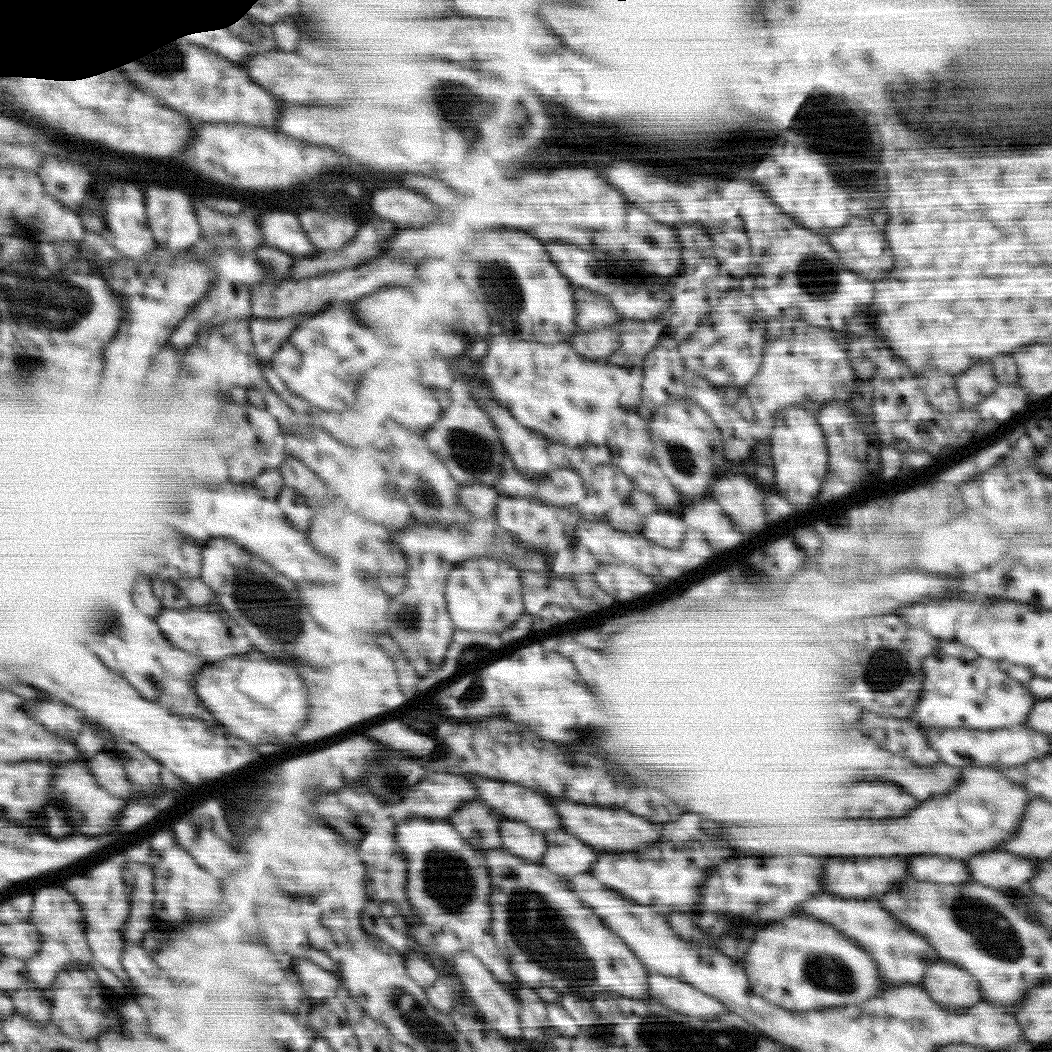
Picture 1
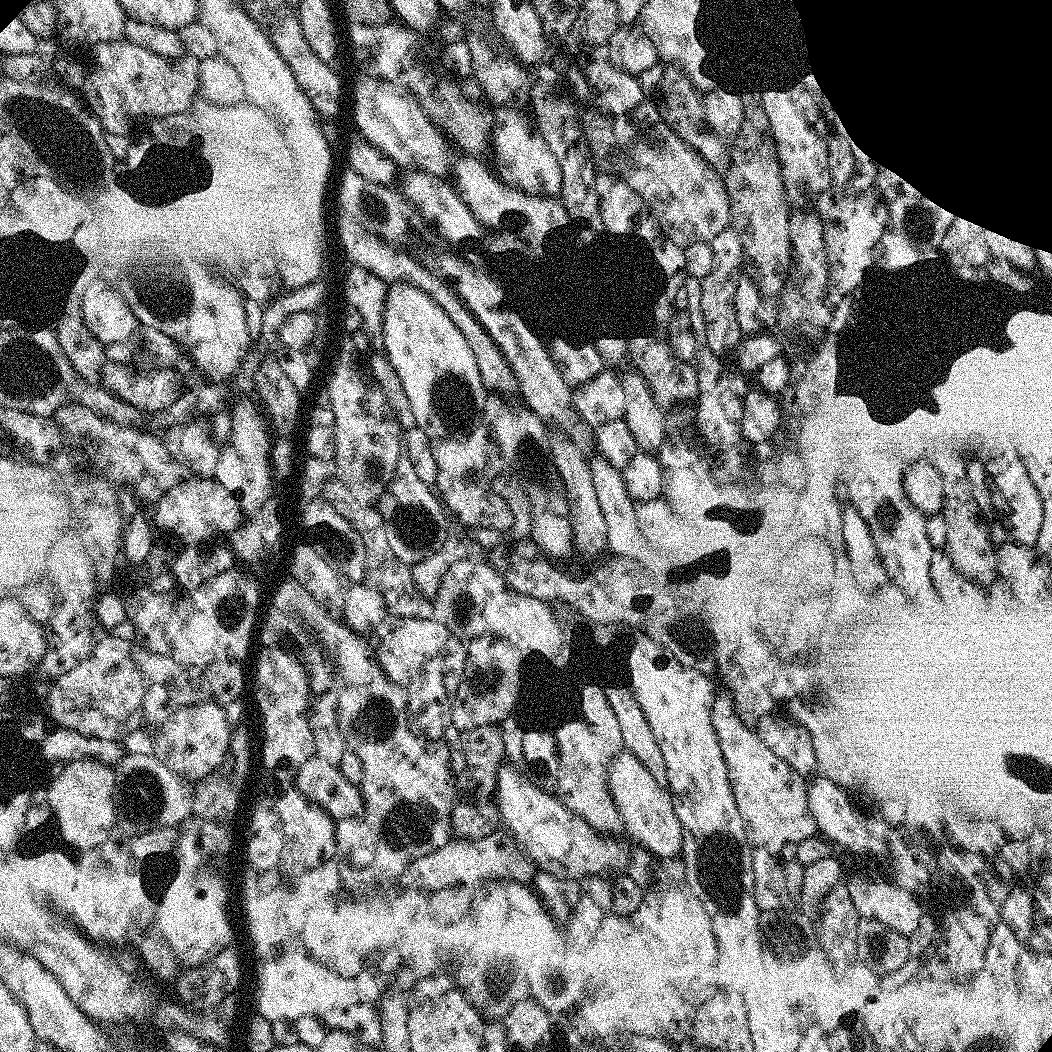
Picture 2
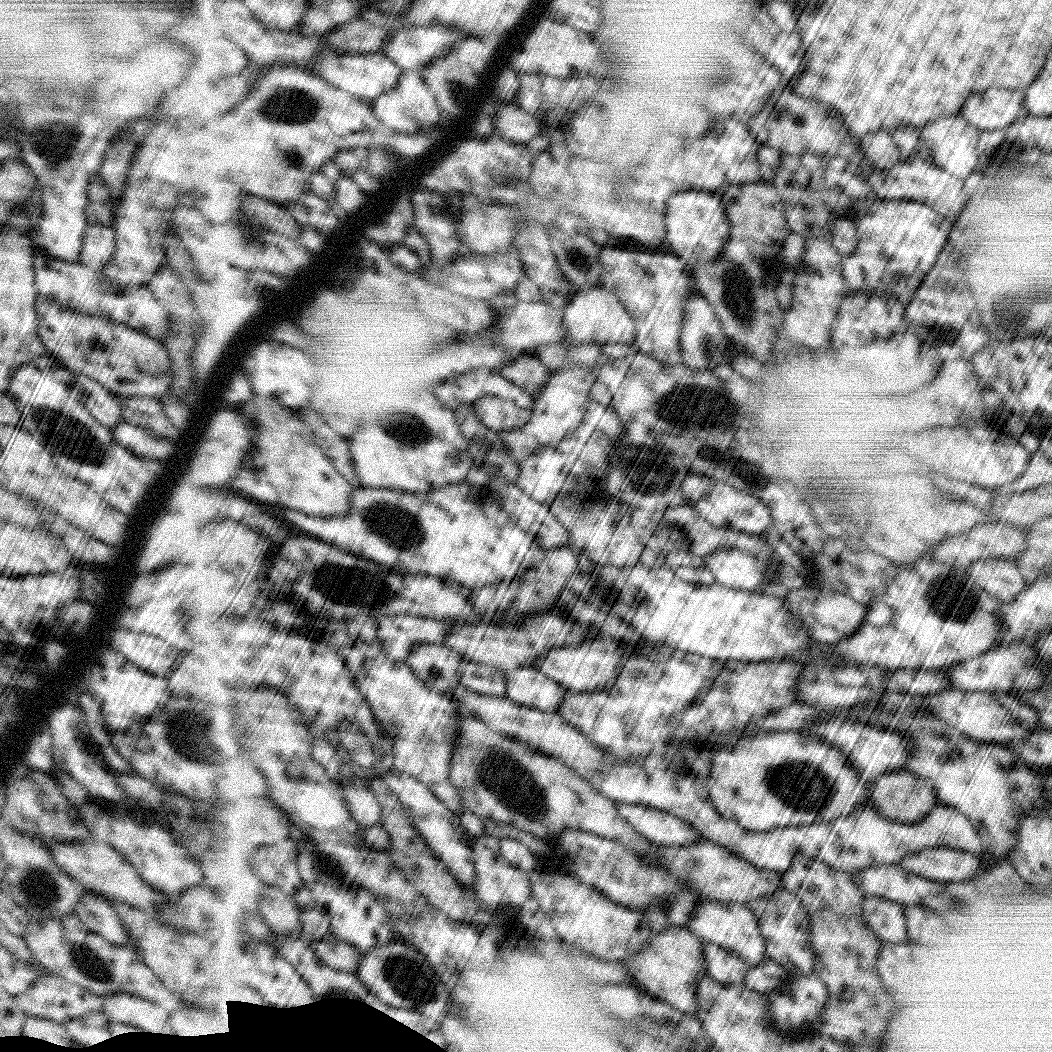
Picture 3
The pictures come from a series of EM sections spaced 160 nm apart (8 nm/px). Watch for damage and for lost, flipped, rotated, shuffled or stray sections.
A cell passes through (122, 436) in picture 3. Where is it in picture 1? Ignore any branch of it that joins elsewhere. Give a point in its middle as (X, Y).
(217, 637)

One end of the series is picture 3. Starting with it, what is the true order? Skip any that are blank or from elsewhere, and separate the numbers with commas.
3, 1, 2

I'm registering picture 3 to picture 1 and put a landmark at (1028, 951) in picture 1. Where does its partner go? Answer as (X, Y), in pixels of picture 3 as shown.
(977, 754)

